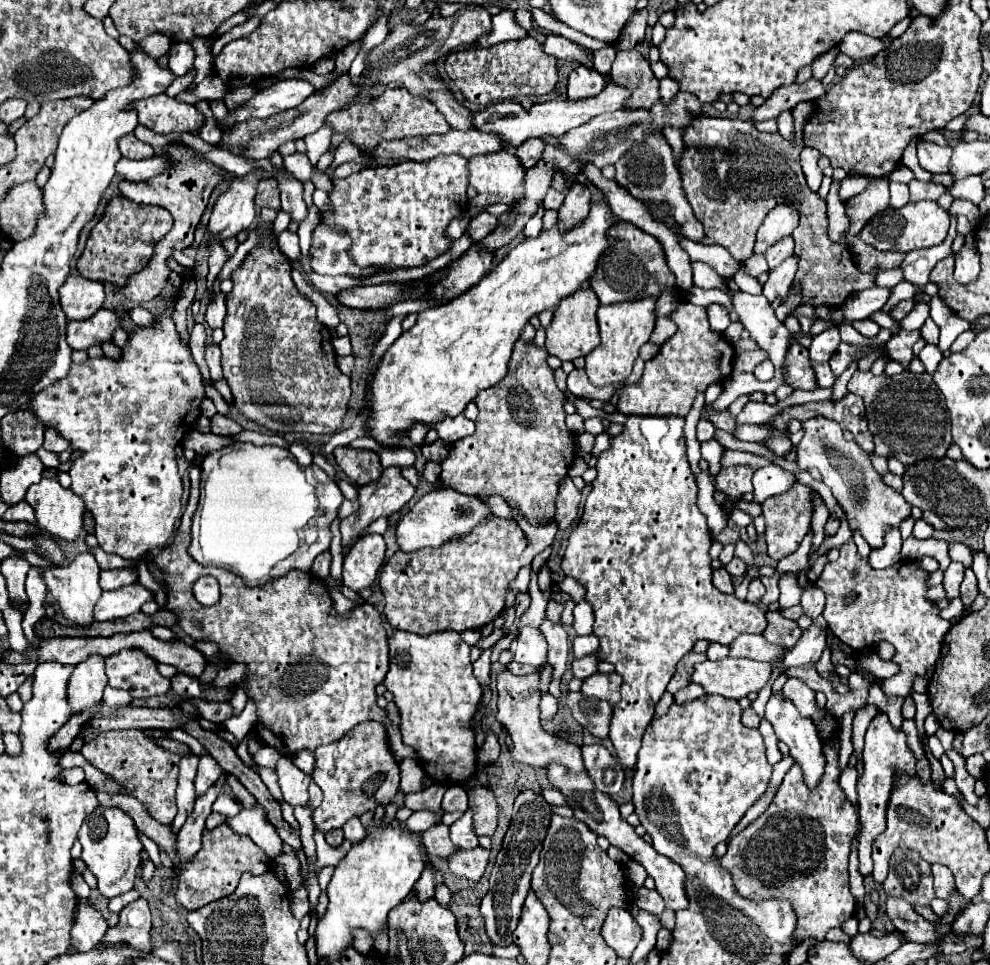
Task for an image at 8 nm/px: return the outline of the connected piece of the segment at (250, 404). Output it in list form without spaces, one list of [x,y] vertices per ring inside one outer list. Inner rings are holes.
[[[273,226],[259,228],[259,244],[247,254],[243,264],[231,274],[233,290],[227,294],[225,338],[221,340],[221,366],[223,376],[231,388],[235,406],[259,426],[277,434],[309,432],[333,434],[341,428],[351,396],[349,376],[337,368],[337,354],[331,344],[329,328],[315,318],[313,302],[303,296],[291,280],[291,260],[279,250]],[[233,368],[239,368],[235,374]]]

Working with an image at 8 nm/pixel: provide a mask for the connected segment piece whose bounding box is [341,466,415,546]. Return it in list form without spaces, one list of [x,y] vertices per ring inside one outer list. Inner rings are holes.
[[[391,466],[385,468],[377,482],[369,482],[359,486],[357,500],[361,502],[359,510],[341,520],[341,536],[343,546],[349,544],[359,532],[375,522],[381,516],[391,516],[391,512],[399,512],[415,494],[415,488],[401,476],[401,468]]]

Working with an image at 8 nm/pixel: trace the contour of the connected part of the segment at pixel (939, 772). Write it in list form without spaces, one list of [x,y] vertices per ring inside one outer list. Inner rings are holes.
[[[925,735],[924,737],[924,752],[926,757],[928,758],[930,765],[931,765],[931,780],[935,787],[942,788],[943,781],[945,779],[945,773],[942,768],[942,765],[939,760],[936,758],[933,758],[933,755],[931,754],[931,750],[928,746],[928,736]]]

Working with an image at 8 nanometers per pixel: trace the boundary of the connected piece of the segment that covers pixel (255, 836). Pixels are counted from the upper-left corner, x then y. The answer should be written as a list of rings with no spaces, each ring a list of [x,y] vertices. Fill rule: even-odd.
[[[263,806],[243,808],[237,816],[229,818],[227,824],[235,828],[235,832],[249,836],[271,858],[275,858],[281,854],[283,840],[279,840],[279,834],[275,832],[275,828],[271,828],[271,824],[265,818],[267,818],[267,812],[263,810]]]

